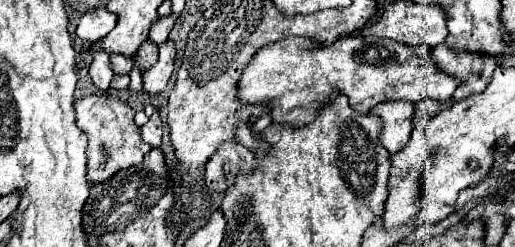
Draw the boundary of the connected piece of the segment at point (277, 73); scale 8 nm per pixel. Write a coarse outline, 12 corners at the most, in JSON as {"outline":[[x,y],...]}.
{"outline":[[283,37],[261,47],[237,99],[303,127],[337,95],[453,97],[427,45]]}

